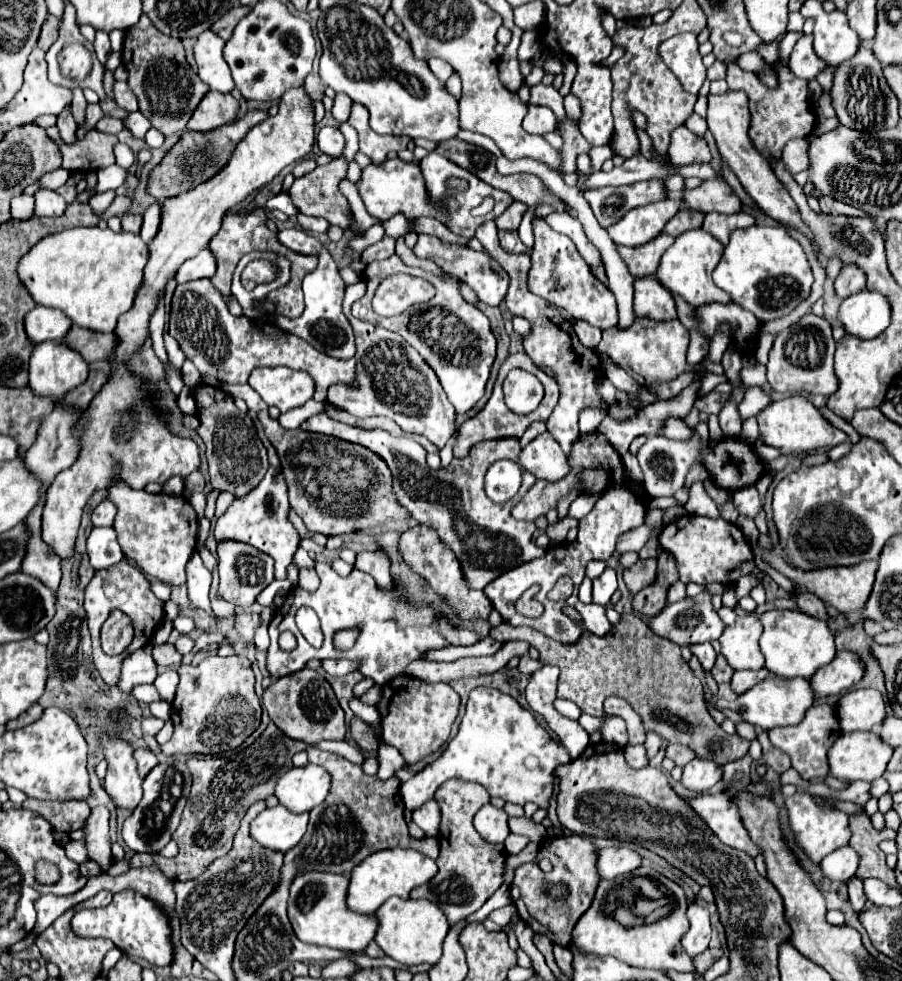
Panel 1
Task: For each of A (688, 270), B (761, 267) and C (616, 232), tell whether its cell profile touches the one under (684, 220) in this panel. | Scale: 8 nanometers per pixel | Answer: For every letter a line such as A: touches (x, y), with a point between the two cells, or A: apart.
A: touches (687, 229)
B: apart
C: touches (671, 218)

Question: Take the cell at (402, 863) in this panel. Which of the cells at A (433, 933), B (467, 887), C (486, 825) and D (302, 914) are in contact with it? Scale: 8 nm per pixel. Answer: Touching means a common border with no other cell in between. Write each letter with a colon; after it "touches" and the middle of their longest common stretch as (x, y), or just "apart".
A: touches (388, 899)
B: touches (426, 881)
C: apart
D: touches (349, 906)

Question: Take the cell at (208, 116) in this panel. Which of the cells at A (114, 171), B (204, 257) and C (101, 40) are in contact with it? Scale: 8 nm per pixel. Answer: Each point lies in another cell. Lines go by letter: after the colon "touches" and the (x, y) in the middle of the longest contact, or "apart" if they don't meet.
A: apart
B: apart
C: apart

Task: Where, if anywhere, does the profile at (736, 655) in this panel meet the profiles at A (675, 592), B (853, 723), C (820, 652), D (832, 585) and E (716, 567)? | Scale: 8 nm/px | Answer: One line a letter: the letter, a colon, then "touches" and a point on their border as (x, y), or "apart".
A: apart
B: apart
C: touches (758, 640)
D: apart
E: apart

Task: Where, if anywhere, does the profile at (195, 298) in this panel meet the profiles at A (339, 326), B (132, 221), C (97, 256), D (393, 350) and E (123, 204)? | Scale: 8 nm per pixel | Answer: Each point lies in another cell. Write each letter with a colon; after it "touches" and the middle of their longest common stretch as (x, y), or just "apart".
A: touches (306, 341)
B: apart
C: apart
D: touches (345, 384)
E: apart

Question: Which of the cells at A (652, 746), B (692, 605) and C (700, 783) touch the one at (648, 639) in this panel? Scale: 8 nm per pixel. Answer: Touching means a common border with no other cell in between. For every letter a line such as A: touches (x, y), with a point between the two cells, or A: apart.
A: touches (657, 733)
B: touches (659, 636)
C: touches (710, 759)

